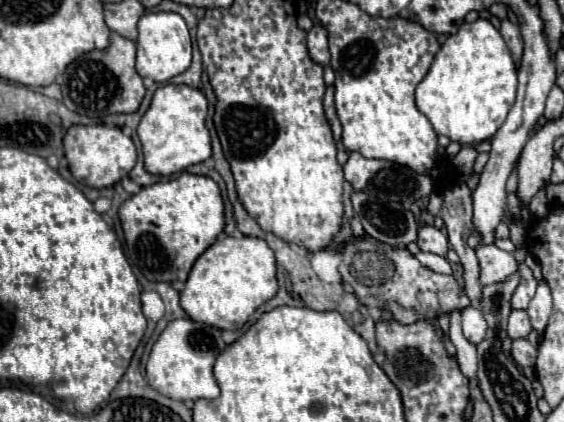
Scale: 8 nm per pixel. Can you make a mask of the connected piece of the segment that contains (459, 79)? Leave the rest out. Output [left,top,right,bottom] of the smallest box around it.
[415,20,517,144]

